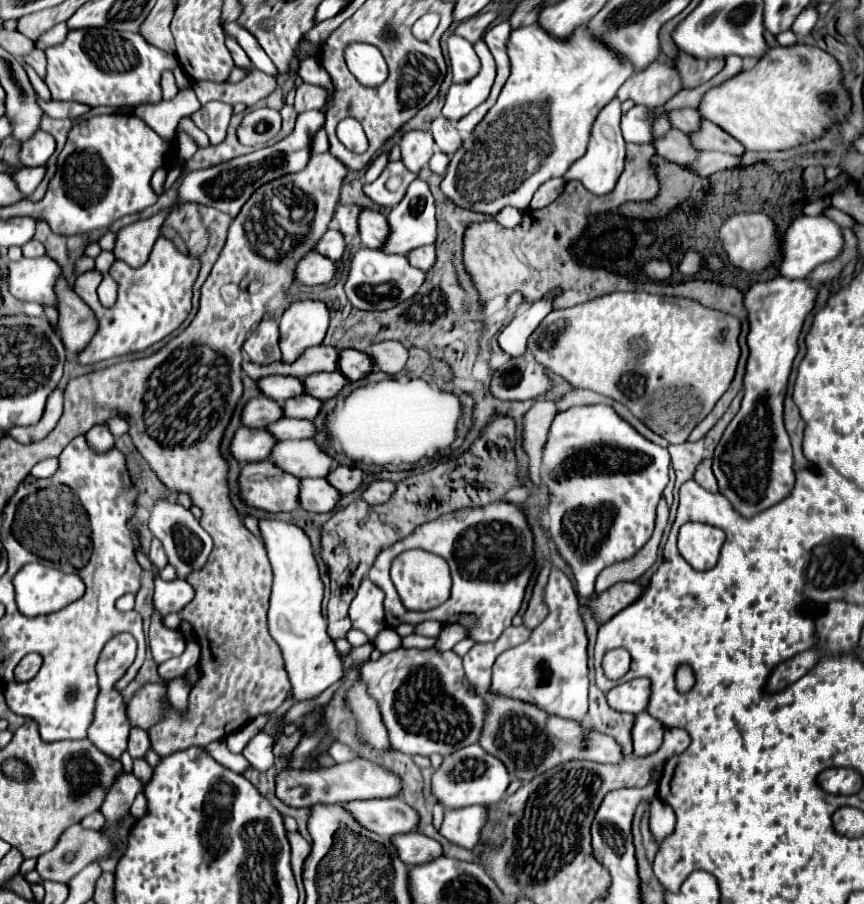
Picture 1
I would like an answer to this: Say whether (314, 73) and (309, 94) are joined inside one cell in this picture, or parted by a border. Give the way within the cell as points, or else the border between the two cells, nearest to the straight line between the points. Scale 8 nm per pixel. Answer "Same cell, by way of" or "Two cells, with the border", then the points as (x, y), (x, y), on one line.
Two cells, with the border (304, 84), (317, 85), (318, 87), (323, 87), (327, 91), (326, 102), (323, 110)

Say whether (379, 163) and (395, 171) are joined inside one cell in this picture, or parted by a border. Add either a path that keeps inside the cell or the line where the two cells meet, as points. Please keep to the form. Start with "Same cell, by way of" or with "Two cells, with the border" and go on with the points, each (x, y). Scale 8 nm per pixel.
Two cells, with the border (365, 184), (373, 183), (382, 174), (382, 171), (386, 168), (386, 165), (389, 162)

